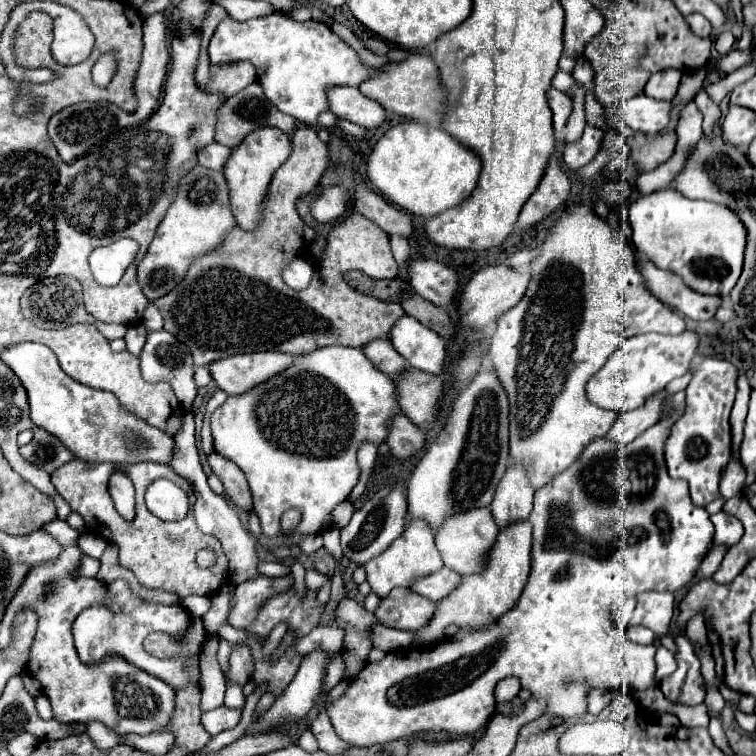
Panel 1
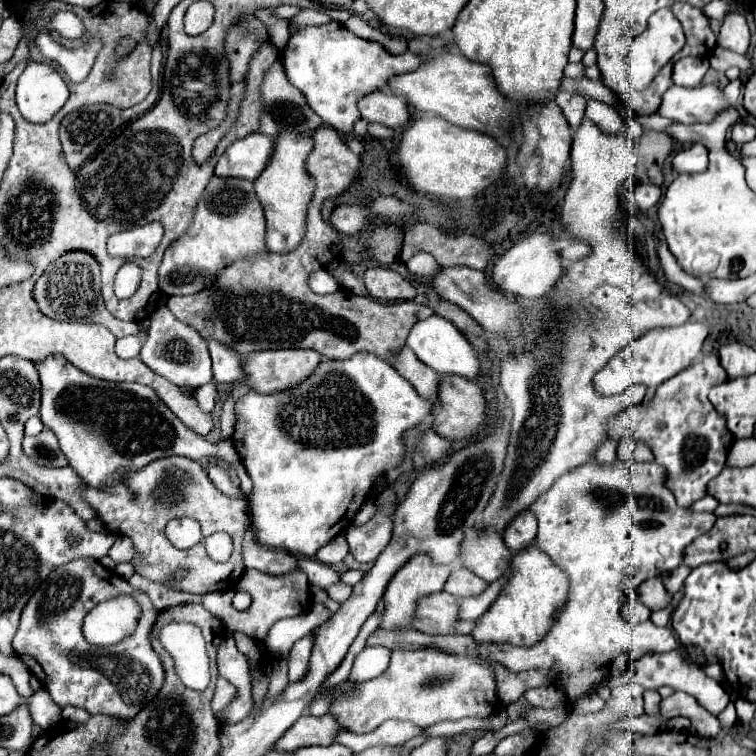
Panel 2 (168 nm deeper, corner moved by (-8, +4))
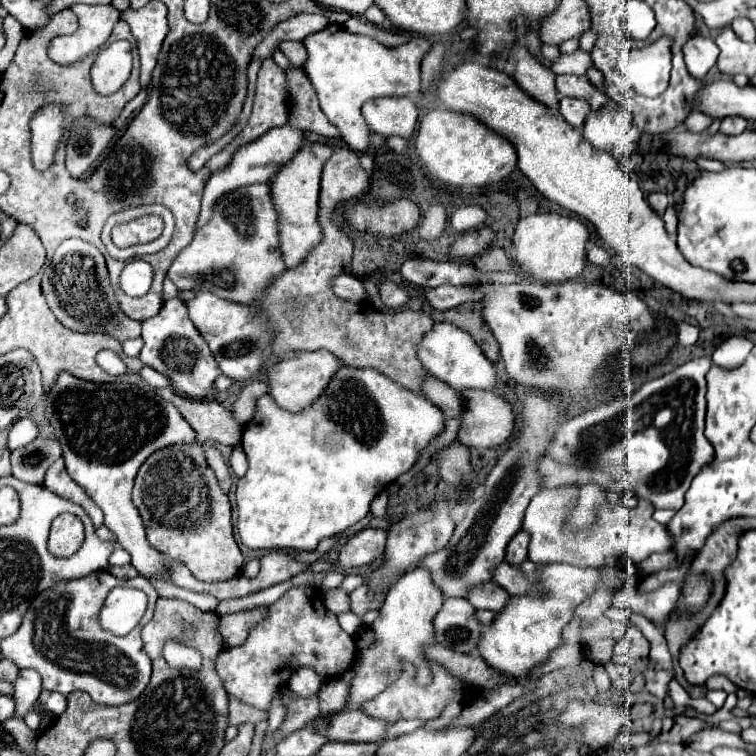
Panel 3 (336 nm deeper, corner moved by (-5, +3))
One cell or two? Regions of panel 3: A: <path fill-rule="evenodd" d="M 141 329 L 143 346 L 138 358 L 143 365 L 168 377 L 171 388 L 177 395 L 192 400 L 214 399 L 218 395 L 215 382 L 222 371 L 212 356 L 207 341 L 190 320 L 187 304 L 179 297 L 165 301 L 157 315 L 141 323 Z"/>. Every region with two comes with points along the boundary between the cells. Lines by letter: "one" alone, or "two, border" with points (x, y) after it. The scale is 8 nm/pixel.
A: one

